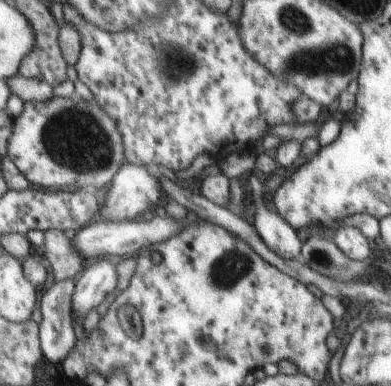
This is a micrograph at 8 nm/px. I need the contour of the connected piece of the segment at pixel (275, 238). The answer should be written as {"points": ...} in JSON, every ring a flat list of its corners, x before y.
{"points":[[254,170,247,173,245,182,248,186,252,208,254,208,251,221,254,231,273,253,286,259,299,259,302,246,295,228,278,212,273,213,264,206,262,185,258,182]]}

